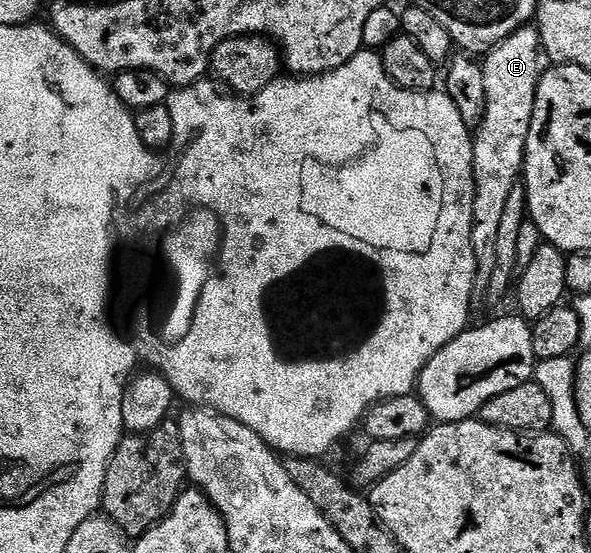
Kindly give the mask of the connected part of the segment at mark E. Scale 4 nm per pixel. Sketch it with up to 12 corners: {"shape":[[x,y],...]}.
{"shape":[[533,25],[483,59],[487,109],[473,135],[473,293],[525,169],[541,38]]}

